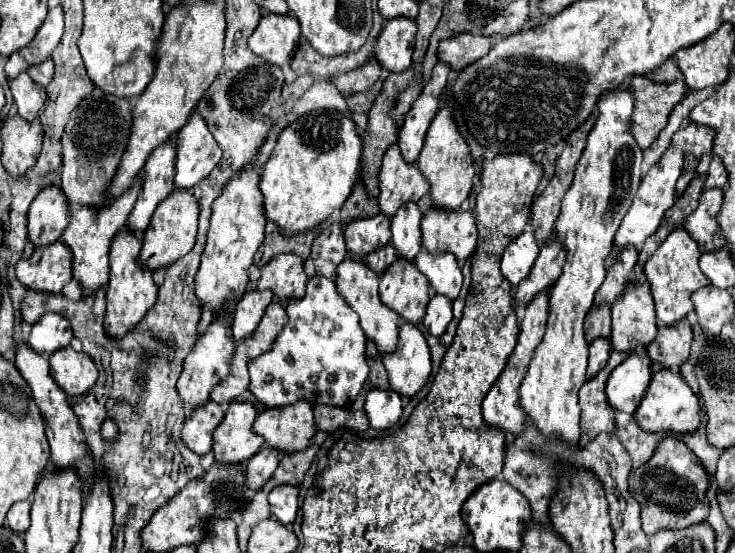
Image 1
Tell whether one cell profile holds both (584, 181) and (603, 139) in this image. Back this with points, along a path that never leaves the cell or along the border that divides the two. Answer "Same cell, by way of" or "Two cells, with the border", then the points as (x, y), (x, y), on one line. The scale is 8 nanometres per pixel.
Same cell, by way of (585, 181), (593, 160)

